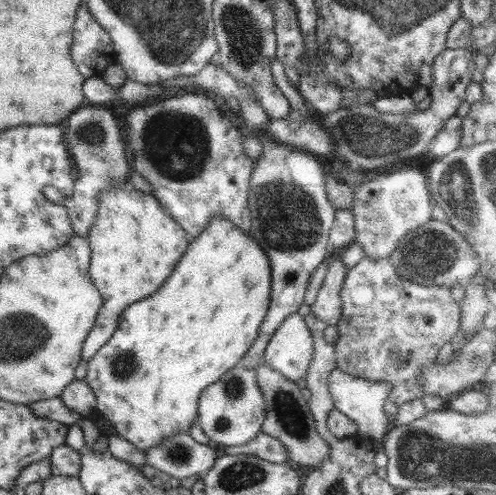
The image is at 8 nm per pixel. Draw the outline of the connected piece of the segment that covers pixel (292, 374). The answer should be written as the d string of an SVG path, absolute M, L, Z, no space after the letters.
M299 313L287 316L274 331L265 348L265 364L290 381L305 378L314 354L313 338L305 318Z

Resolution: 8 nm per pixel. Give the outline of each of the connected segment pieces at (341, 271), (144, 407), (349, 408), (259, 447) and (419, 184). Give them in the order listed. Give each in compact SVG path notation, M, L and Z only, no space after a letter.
M341 257L334 258L328 265L327 274L317 294L316 300L310 305L316 318L328 325L336 324L341 318L340 290L348 269L344 267Z
M224 217L212 219L198 236L189 241L186 252L182 255L164 285L148 298L131 304L122 313L118 328L116 328L110 340L87 361L88 368L85 381L96 397L96 417L101 416L102 419L108 420L116 429L116 435L125 438L143 451L154 448L167 436L172 436L177 432L187 432L197 420L198 401L202 391L209 384L216 382L226 371L236 366L256 340L261 322L264 320L270 304L270 286L272 286L272 270L270 270L269 258L250 233L240 230L234 223L226 221Z
M339 368L331 370L327 380L334 409L344 414L356 427L356 435L381 444L391 426L385 413L385 402L391 391L390 383L374 382L342 372Z
M260 431L250 442L234 446L236 454L254 455L274 464L288 463L289 454L281 440Z
M420 168L388 172L363 182L358 191L354 192L353 206L350 210L354 215L353 242L358 243L365 256L372 260L389 258L407 232L432 219L448 223L448 217L430 194L426 170Z

